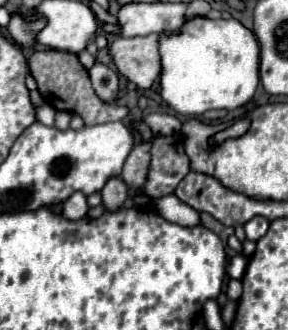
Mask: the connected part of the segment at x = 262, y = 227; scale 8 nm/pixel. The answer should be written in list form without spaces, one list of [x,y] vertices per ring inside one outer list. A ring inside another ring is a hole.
[[[255,217],[245,223],[245,235],[249,241],[259,241],[269,229],[269,221],[263,217]]]

